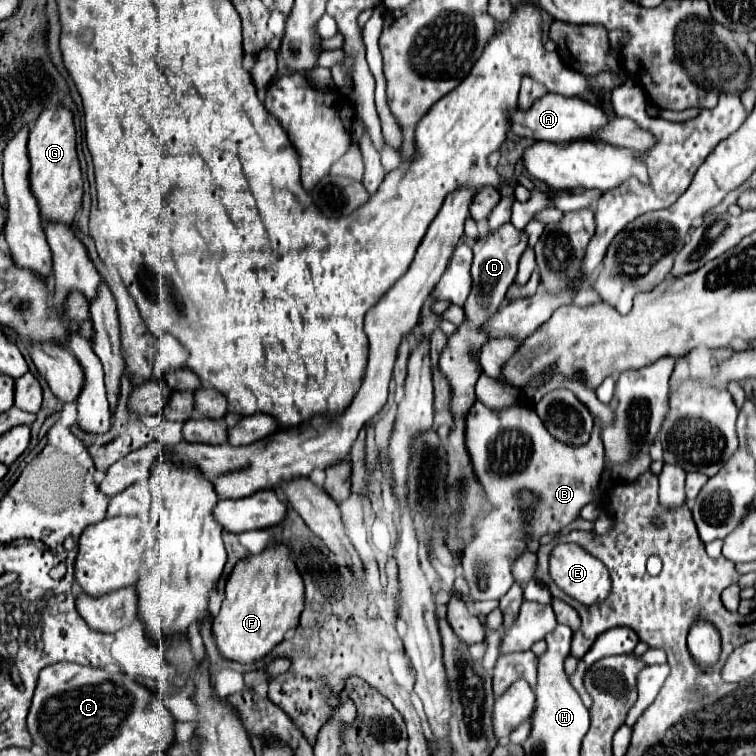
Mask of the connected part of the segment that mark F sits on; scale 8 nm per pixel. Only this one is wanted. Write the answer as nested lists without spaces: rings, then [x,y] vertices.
[[[267,547],[259,555],[249,555],[237,561],[227,585],[225,601],[213,621],[213,635],[223,657],[253,663],[285,639],[285,633],[299,623],[305,607],[305,585],[287,547]]]

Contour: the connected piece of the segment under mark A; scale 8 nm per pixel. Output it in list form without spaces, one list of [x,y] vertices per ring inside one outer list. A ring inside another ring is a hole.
[[[543,95],[539,97],[527,111],[513,111],[513,127],[511,133],[519,137],[529,137],[535,141],[575,141],[575,139],[589,139],[595,129],[603,127],[609,119],[613,119],[613,113],[605,113],[599,105],[583,101],[579,97],[565,97],[565,95]]]

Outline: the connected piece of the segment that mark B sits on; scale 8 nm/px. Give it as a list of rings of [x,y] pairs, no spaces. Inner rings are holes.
[[[477,401],[467,415],[465,447],[473,455],[473,471],[485,487],[485,497],[493,503],[493,511],[485,519],[477,519],[477,535],[461,555],[461,569],[473,599],[501,599],[515,583],[511,565],[527,549],[525,541],[547,533],[555,535],[555,531],[579,519],[579,511],[597,499],[601,471],[605,469],[601,429],[595,421],[591,439],[571,447],[545,431],[533,407],[515,403],[507,409],[489,409]],[[523,489],[533,491],[539,505],[529,523],[521,519],[521,507],[517,507],[517,491]]]

